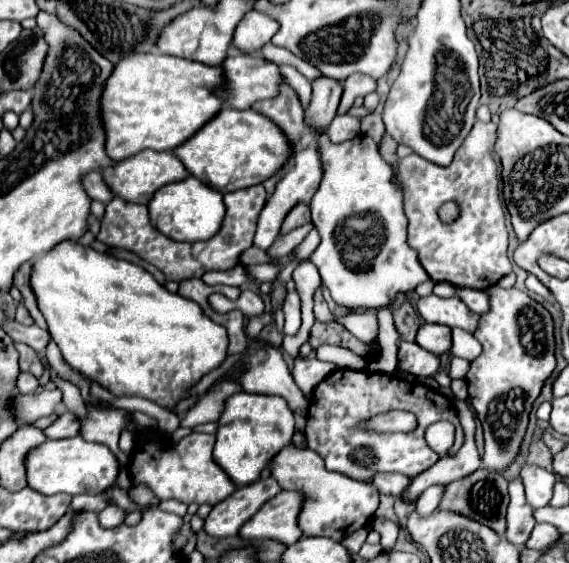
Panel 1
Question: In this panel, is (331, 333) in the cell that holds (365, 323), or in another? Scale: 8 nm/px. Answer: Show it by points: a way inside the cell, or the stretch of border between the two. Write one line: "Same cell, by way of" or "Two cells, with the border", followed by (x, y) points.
Two cells, with the border (334, 321), (335, 323), (344, 325), (356, 338), (359, 338), (361, 341), (372, 343), (375, 339), (377, 339)

